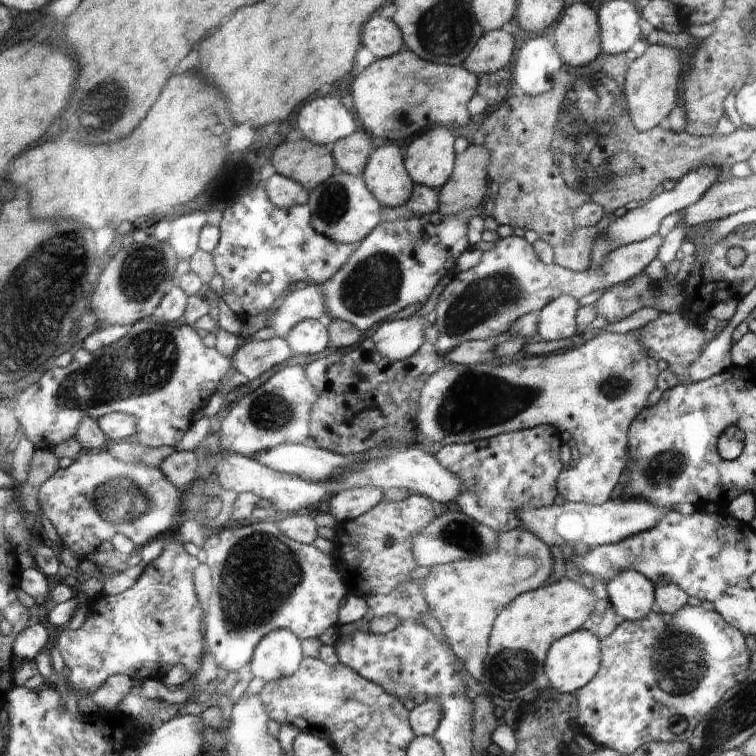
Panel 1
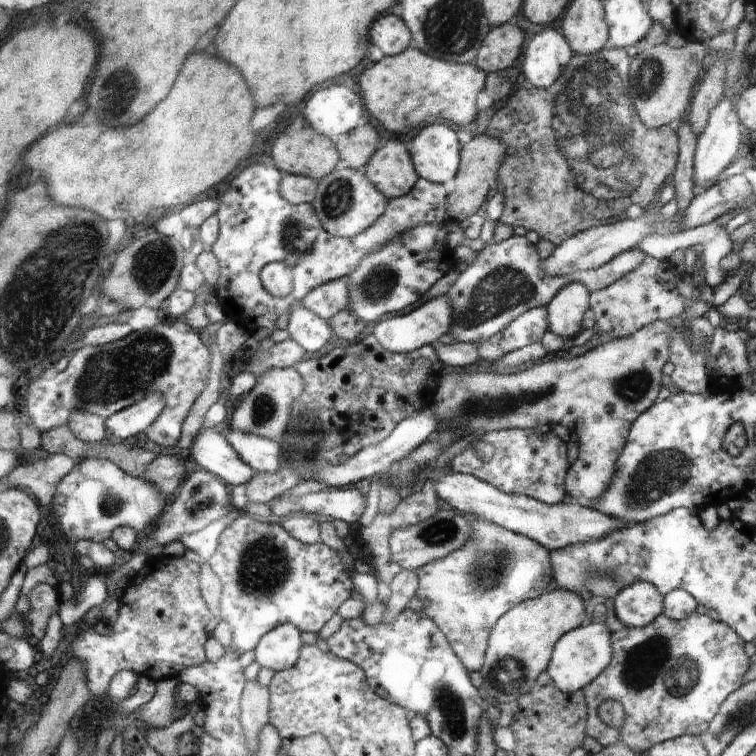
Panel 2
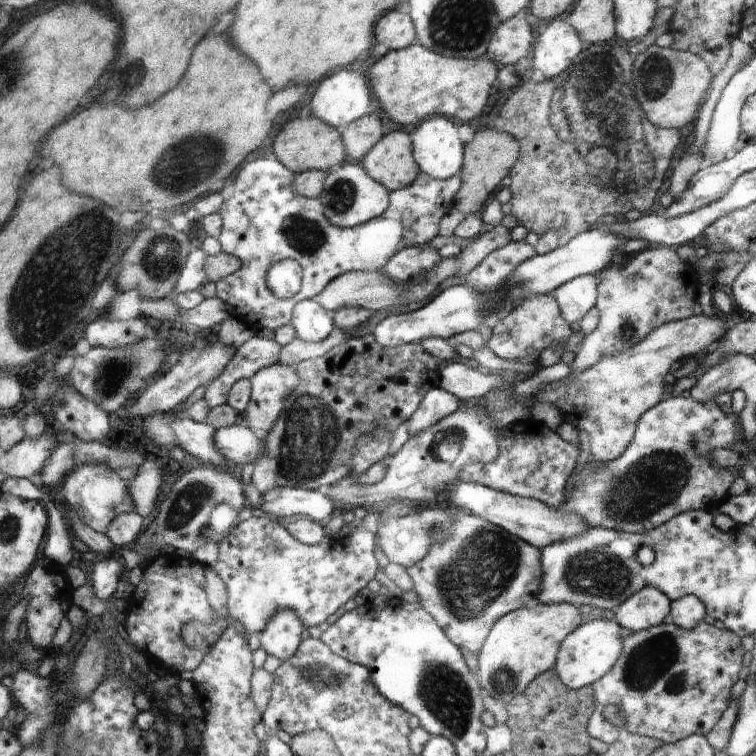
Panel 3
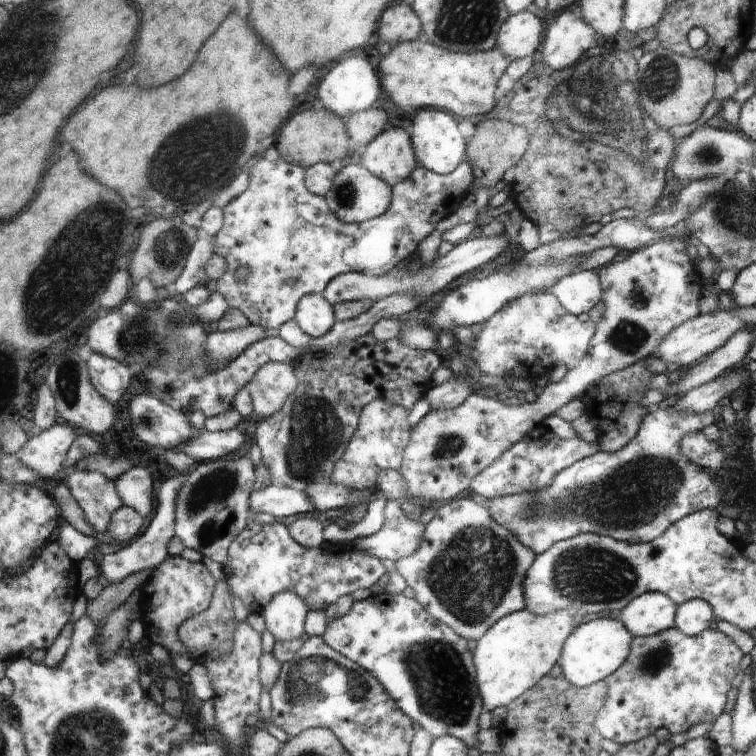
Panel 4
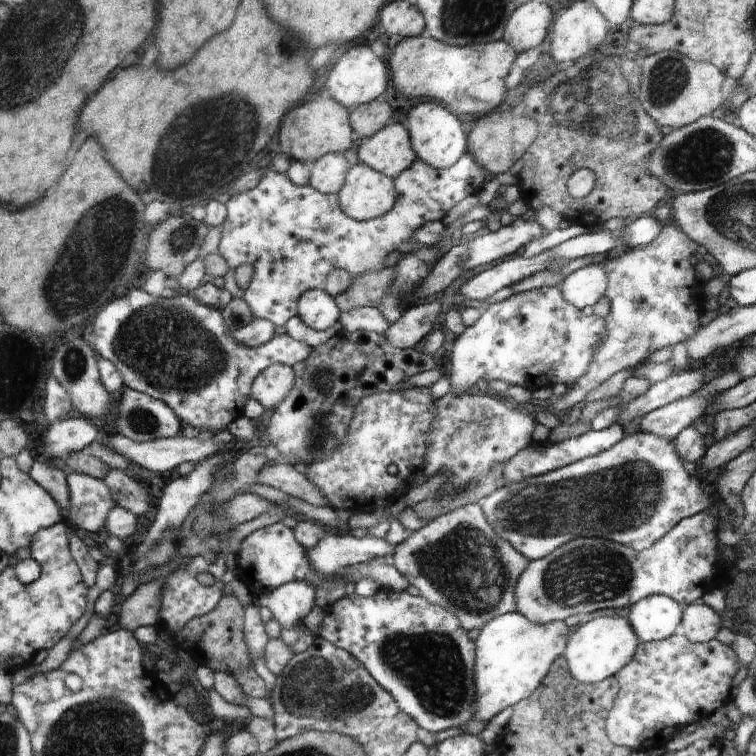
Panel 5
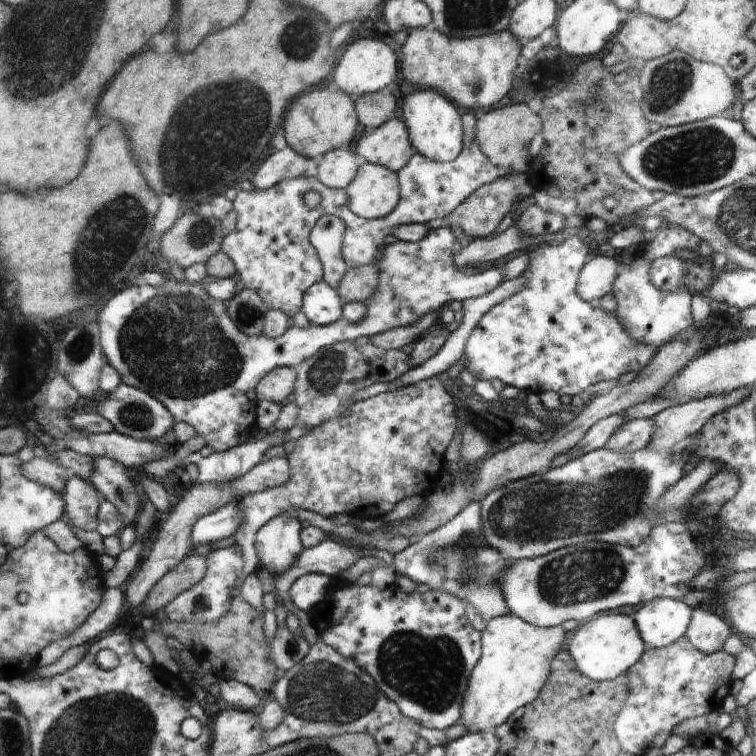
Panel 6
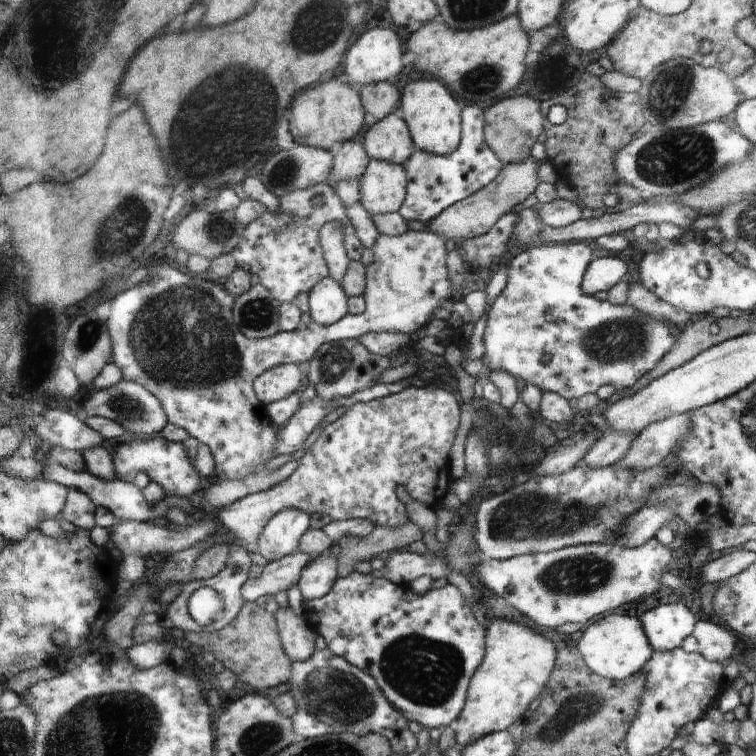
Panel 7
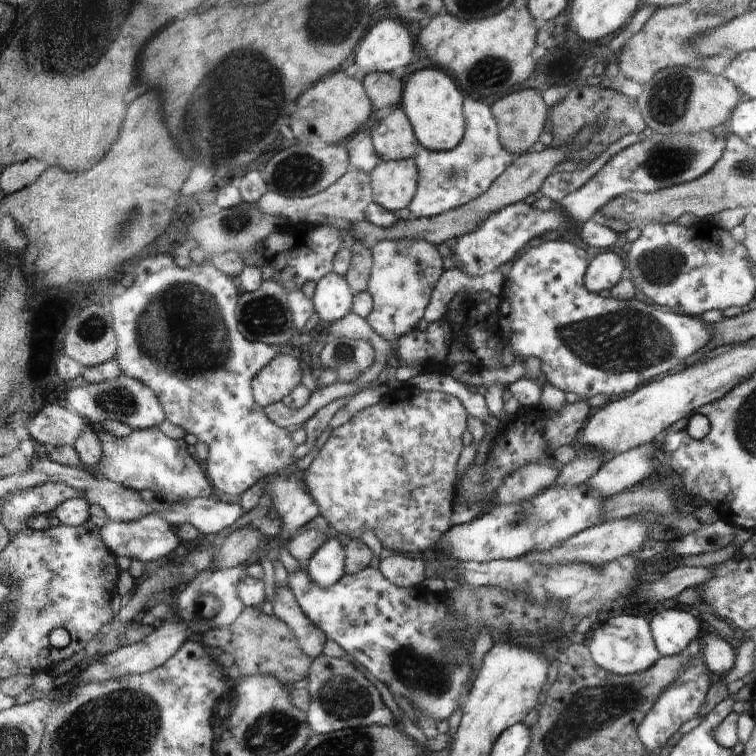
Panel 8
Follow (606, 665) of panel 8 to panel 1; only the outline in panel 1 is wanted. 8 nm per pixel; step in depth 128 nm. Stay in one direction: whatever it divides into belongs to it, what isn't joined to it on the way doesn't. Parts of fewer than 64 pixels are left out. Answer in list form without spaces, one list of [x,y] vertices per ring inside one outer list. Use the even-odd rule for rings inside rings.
[[[578,630],[569,636],[564,636],[558,643],[549,649],[545,659],[545,676],[548,686],[562,694],[573,694],[578,688],[585,687],[597,675],[601,668],[601,643],[602,636],[594,630]]]

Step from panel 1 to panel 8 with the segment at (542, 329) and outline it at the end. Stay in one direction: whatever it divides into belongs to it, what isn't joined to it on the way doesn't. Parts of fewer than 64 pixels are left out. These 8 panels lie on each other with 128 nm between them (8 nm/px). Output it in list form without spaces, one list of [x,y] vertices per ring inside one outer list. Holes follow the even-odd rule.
[[[614,252],[598,254],[587,266],[585,287],[598,293],[611,288],[624,276],[625,263]]]

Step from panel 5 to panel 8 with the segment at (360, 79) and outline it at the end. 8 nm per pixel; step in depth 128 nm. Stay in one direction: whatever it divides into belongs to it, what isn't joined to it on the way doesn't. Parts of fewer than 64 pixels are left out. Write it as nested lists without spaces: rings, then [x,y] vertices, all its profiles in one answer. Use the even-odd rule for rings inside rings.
[[[382,20],[362,40],[354,63],[360,66],[363,74],[380,71],[392,73],[392,70],[396,70],[396,68],[408,66],[412,62],[412,56],[414,56],[414,40],[412,40],[412,34],[408,32],[408,28],[404,28],[402,24],[398,24],[394,20]]]

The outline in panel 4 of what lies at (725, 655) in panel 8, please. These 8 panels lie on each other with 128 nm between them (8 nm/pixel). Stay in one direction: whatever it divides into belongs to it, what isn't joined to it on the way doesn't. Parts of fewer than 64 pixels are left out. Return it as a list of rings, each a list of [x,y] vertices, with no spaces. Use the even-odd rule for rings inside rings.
[[[693,599],[679,606],[677,626],[687,636],[699,636],[710,629],[714,620],[712,608],[701,599]]]

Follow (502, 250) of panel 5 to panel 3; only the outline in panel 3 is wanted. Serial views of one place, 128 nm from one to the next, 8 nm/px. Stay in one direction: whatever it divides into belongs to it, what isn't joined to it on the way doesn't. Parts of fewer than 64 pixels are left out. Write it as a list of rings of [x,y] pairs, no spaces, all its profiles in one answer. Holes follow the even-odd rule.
[[[459,255],[451,257],[444,257],[443,261],[436,265],[432,272],[424,274],[422,278],[414,278],[408,282],[394,282],[388,274],[380,274],[380,272],[367,272],[367,271],[353,271],[345,275],[338,276],[331,282],[325,291],[320,292],[316,300],[322,308],[336,312],[343,307],[364,308],[370,310],[372,313],[386,310],[388,306],[399,305],[400,308],[409,309],[414,303],[426,300],[444,280],[452,278],[456,272],[461,268],[461,260]]]

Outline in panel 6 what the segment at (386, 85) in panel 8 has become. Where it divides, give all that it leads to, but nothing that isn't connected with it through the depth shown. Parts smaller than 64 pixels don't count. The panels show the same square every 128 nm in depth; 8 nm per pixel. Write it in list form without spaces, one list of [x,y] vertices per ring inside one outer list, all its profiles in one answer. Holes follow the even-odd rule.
[[[389,91],[360,95],[357,100],[358,116],[364,128],[368,128],[369,131],[393,118],[395,110],[397,107],[394,96]]]

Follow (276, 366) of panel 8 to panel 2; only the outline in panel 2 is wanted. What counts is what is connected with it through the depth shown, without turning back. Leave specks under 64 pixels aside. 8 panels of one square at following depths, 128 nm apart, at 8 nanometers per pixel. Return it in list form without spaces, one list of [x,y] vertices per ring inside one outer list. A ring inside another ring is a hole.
[[[273,367],[256,376],[254,389],[230,410],[227,427],[253,433],[272,441],[282,441],[290,432],[290,414],[294,400],[304,392],[304,382],[298,370],[293,367]]]

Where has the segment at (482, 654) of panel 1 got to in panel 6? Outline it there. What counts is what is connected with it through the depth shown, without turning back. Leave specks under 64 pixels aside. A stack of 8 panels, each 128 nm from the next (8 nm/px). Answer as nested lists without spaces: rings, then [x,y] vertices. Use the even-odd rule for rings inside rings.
[[[472,499],[444,526],[422,536],[416,544],[393,554],[392,562],[398,575],[404,575],[417,585],[426,584],[431,589],[452,593],[470,602],[486,621],[510,612],[501,591],[501,576],[512,561],[485,542],[481,528],[481,504]]]

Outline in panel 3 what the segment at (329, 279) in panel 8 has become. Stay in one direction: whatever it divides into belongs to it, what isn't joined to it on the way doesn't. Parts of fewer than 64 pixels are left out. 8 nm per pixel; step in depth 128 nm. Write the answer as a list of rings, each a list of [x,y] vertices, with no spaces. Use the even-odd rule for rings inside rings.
[[[316,299],[302,300],[301,303],[293,309],[292,324],[295,337],[300,341],[316,344],[332,333],[334,322],[332,316],[318,304]]]

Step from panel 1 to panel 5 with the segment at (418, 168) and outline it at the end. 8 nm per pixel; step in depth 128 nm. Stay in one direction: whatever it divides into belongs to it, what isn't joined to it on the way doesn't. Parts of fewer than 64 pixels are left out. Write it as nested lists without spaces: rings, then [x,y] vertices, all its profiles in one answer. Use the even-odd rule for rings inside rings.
[[[420,102],[413,106],[408,112],[408,126],[406,128],[412,137],[417,158],[432,168],[446,170],[446,168],[453,167],[466,152],[466,134],[462,132],[458,118],[436,102]]]

